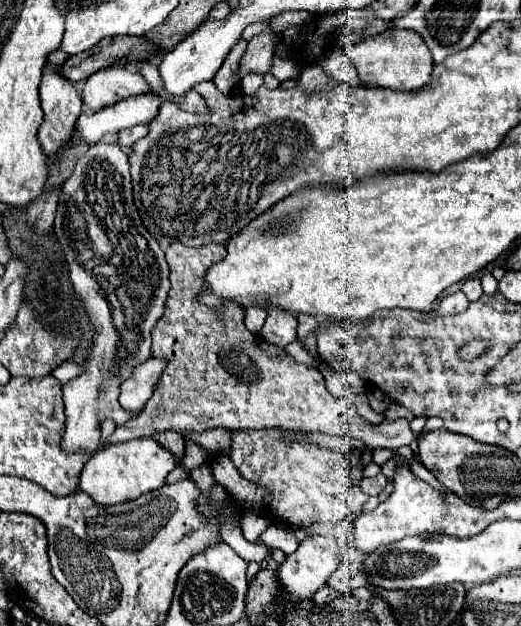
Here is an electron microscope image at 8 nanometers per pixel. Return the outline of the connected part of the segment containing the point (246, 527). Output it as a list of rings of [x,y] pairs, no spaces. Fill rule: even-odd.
[[[245,512],[241,518],[241,532],[253,544],[259,540],[261,532],[267,530],[267,526],[269,526],[269,520],[259,516],[257,512]]]

